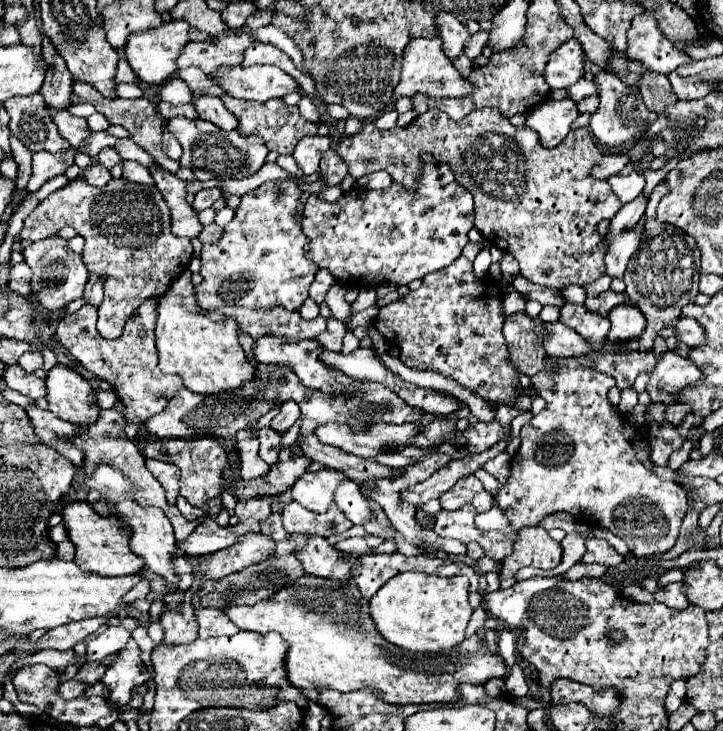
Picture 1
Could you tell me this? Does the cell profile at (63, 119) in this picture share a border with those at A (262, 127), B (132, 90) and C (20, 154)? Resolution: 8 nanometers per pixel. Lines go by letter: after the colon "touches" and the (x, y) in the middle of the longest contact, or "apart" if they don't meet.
A: apart
B: apart
C: apart

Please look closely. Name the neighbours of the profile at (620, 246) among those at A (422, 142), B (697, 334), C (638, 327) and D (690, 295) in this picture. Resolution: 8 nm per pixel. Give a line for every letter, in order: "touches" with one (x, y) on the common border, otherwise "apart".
A: touches (604, 261)
B: apart
C: apart
D: touches (634, 253)

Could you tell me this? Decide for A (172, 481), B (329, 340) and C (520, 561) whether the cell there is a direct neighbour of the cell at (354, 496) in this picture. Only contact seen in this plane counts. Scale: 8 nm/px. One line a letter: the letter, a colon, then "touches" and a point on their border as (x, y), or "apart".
A: apart
B: apart
C: apart

